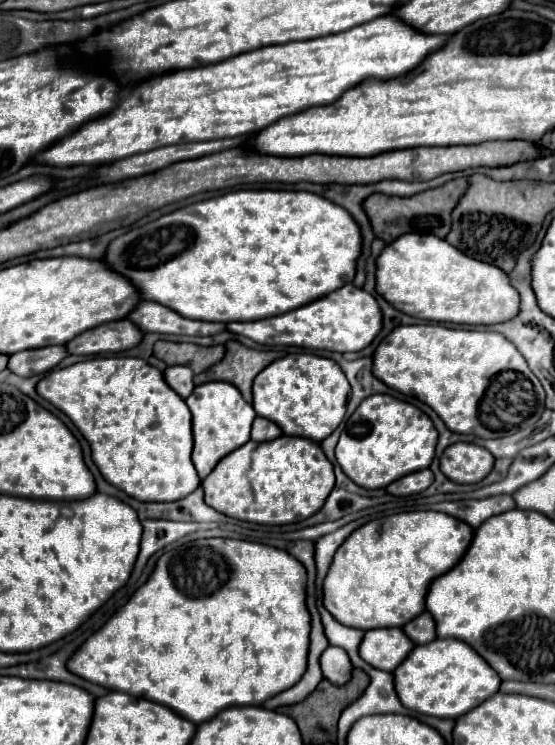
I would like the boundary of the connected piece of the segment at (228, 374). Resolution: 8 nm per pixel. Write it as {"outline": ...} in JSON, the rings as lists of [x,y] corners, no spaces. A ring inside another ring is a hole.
{"outline":[[[228,341],[224,359],[208,371],[194,375],[194,383],[202,385],[208,381],[228,381],[236,385],[242,397],[250,403],[254,377],[272,361],[276,361],[276,351],[256,351],[240,345],[238,341]]]}

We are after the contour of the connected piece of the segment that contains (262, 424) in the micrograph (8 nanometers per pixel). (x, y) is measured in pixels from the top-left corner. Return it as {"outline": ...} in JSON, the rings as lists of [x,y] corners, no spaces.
{"outline":[[[256,417],[252,423],[252,441],[272,441],[282,435],[280,427],[264,417]]]}

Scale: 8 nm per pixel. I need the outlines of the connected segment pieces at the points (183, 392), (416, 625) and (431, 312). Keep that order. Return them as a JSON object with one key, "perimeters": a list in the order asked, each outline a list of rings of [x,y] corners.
{"perimeters":[[[[182,365],[168,367],[168,369],[164,371],[164,379],[166,379],[166,383],[168,383],[182,399],[186,399],[186,397],[194,391],[192,371],[190,371],[188,367],[182,367]]],[[[428,611],[418,615],[418,619],[412,619],[410,623],[406,623],[404,631],[406,635],[410,635],[414,643],[430,643],[436,639],[436,623]]],[[[404,233],[376,257],[376,291],[398,311],[426,321],[492,325],[518,313],[518,293],[506,273],[470,259],[434,235]]]]}

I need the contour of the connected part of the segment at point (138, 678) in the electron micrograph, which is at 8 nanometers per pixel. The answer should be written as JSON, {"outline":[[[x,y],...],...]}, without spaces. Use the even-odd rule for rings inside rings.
{"outline":[[[198,539],[186,543],[178,549],[168,551],[158,559],[158,565],[150,579],[130,597],[130,601],[118,609],[118,613],[94,633],[68,661],[68,669],[92,683],[108,687],[112,691],[126,691],[130,695],[142,695],[144,699],[154,699],[154,703],[166,703],[172,711],[178,711],[184,719],[194,719],[194,723],[204,723],[214,719],[220,711],[236,705],[262,705],[266,699],[294,687],[308,667],[308,647],[310,647],[310,613],[306,607],[306,569],[290,553],[250,541],[238,539]]]}

